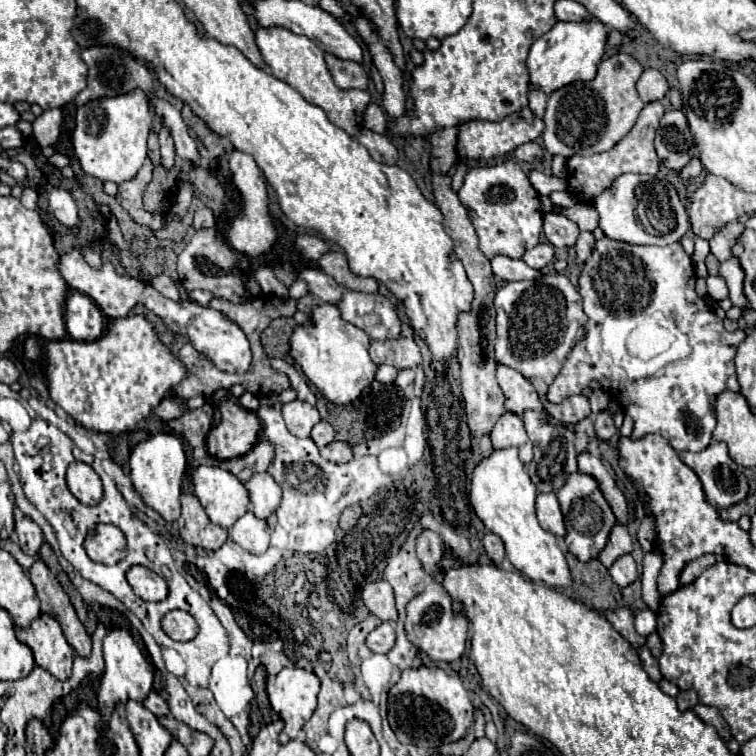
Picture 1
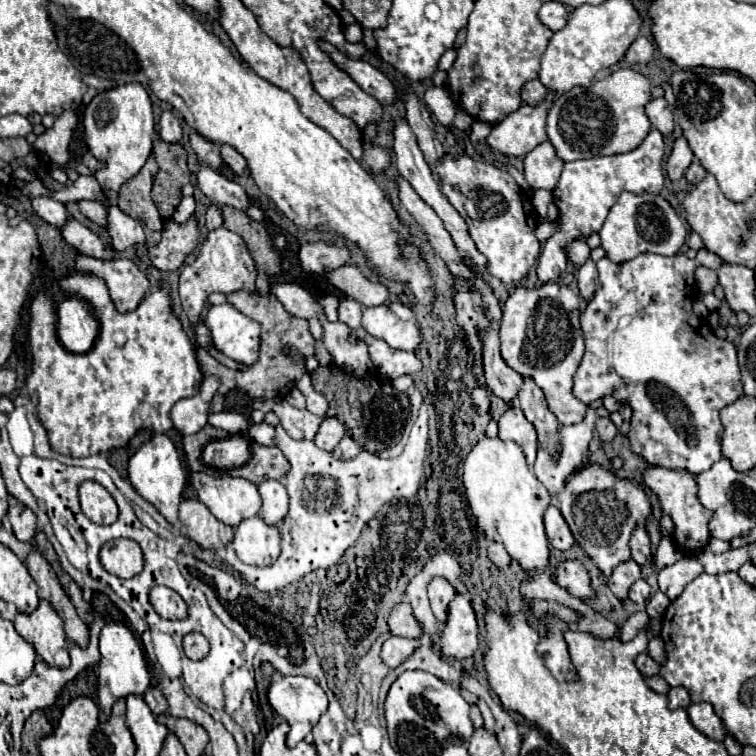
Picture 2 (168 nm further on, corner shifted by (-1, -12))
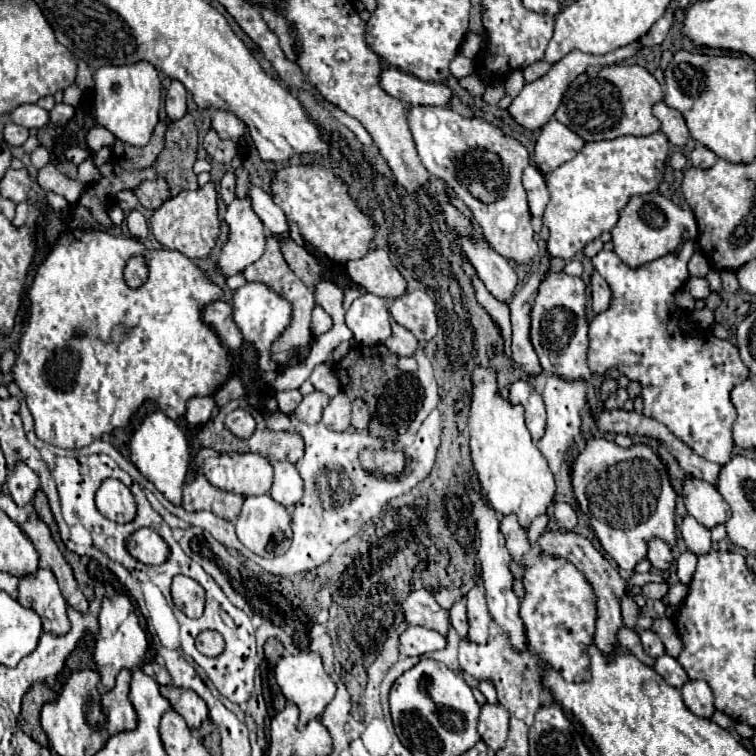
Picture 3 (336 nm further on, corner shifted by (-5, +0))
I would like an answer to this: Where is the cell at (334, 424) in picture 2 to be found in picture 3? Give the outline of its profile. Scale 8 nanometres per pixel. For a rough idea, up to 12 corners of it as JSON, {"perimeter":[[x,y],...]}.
{"perimeter":[[339,392],[321,422],[335,432],[351,426],[351,400]]}

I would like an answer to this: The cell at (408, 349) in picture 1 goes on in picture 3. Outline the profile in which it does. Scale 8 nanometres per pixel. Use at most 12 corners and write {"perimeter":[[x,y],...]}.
{"perimeter":[[401,324],[385,346],[397,356],[411,356],[417,338]]}

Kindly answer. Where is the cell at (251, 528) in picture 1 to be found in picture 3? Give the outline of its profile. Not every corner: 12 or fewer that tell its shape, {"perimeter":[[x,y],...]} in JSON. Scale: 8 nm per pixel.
{"perimeter":[[269,494],[247,496],[237,538],[275,558],[291,546],[291,518]]}

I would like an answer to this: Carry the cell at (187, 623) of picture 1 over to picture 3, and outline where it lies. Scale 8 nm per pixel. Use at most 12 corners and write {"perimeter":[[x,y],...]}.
{"perimeter":[[213,630],[197,636],[201,654],[219,656],[225,650],[223,638]]}

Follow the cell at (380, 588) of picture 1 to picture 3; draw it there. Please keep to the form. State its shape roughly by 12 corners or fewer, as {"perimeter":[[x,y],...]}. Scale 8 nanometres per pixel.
{"perimeter":[[415,590],[403,602],[407,624],[439,634],[449,630],[449,612],[431,592]]}

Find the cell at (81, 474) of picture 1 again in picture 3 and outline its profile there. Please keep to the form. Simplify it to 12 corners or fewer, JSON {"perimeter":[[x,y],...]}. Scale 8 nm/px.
{"perimeter":[[105,480],[95,502],[103,516],[119,524],[137,514],[131,490]]}

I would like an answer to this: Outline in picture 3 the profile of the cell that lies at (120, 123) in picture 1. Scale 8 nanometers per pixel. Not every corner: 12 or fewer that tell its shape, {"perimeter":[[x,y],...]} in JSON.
{"perimeter":[[153,64],[95,70],[95,116],[147,144],[161,108]]}

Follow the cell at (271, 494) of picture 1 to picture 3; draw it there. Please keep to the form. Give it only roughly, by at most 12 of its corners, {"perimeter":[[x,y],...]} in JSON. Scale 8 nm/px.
{"perimeter":[[275,462],[271,498],[291,506],[303,498],[295,464]]}

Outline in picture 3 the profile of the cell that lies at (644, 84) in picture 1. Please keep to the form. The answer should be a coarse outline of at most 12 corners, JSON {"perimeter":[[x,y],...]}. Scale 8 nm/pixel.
{"perimeter":[[655,104],[653,114],[673,146],[685,146],[689,130],[677,110]]}

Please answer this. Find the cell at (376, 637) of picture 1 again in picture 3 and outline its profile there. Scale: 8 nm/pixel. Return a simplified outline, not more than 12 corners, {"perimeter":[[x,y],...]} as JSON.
{"perimeter":[[409,626],[399,638],[401,656],[443,650],[445,636]]}

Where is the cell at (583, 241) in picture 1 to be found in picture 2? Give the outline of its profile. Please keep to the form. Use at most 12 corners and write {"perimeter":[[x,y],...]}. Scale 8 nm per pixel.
{"perimeter":[[591,258],[577,270],[581,296],[589,300],[597,288]]}

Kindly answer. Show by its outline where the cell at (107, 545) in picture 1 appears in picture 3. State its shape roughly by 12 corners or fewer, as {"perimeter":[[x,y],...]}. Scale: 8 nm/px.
{"perimeter":[[149,528],[133,532],[127,550],[143,564],[163,564],[167,542]]}

